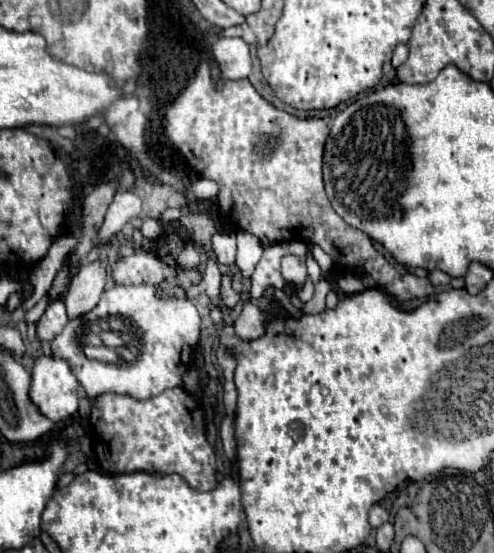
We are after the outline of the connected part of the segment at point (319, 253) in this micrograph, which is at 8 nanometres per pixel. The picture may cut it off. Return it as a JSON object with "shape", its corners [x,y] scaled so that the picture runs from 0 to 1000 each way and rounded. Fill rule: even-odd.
{"shape":[[[636,445],[636,448],[632,448],[632,459],[636,459],[644,481],[652,485],[652,492],[664,492],[664,488],[672,485],[672,467],[668,467],[668,459],[660,459],[648,445]]]}

